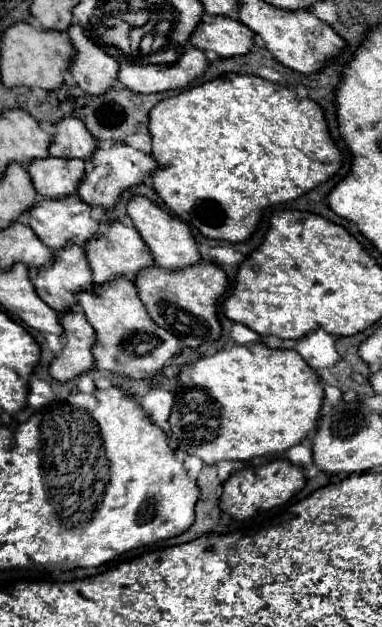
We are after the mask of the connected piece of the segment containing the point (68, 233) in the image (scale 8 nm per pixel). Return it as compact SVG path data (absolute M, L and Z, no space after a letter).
M67 197L67 199L61 199L61 201L53 201L53 199L39 199L39 203L29 209L27 213L27 225L37 233L37 237L47 245L51 247L53 251L61 251L65 247L69 247L73 241L81 247L85 247L83 243L87 243L89 239L95 239L97 233L103 233L103 225L99 221L91 221L89 217L89 211L91 207L77 199L77 197Z

